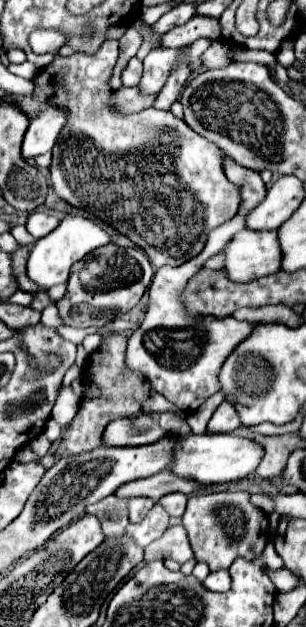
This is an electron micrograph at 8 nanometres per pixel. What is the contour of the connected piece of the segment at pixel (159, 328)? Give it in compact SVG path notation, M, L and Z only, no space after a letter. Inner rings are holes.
M226 160L226 176L230 182L238 184L242 188L242 204L238 214L226 222L224 226L210 232L206 248L192 260L188 260L182 266L162 266L156 270L154 280L150 284L150 308L146 312L146 318L142 320L140 328L130 336L128 350L126 350L126 362L130 368L138 368L138 372L144 372L152 386L172 404L176 404L184 412L194 412L206 398L210 398L214 392L218 392L218 372L226 356L234 350L236 344L240 344L252 330L254 324L240 322L236 318L198 318L184 312L182 304L178 302L178 294L182 292L182 282L188 282L202 264L224 250L224 246L232 240L232 236L244 228L244 216L254 208L260 200L266 196L266 186L258 172L250 172L248 168L242 168L234 160Z

